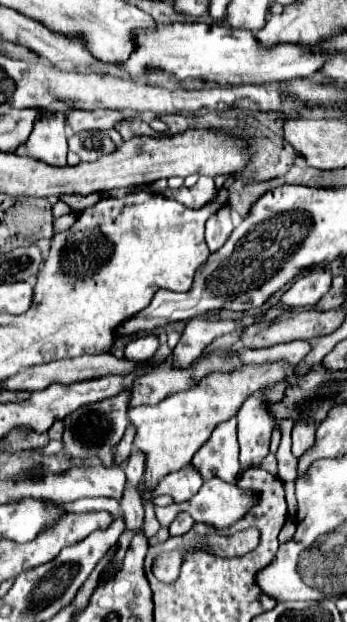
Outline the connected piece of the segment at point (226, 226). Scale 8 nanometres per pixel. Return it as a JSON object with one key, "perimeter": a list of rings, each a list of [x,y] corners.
{"perimeter":[[[224,208],[206,222],[206,244],[208,244],[208,248],[212,252],[222,248],[226,244],[226,238],[232,234],[232,230],[234,230],[234,226],[230,220],[230,208]]]}

